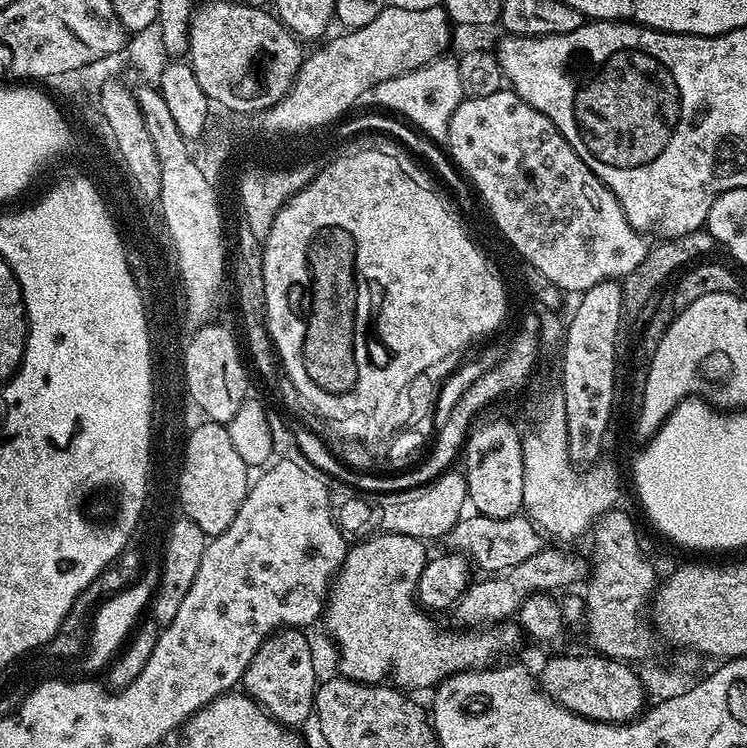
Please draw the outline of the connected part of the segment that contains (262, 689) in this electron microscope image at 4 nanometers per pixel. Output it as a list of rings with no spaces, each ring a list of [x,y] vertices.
[[[282,627],[258,646],[250,666],[246,666],[242,688],[261,708],[285,726],[304,724],[314,712],[316,703],[316,660],[312,657],[312,644],[298,628]]]

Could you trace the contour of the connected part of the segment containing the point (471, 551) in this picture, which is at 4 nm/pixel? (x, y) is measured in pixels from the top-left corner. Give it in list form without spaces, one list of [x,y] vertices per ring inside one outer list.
[[[479,514],[461,515],[460,520],[450,529],[446,537],[447,547],[454,552],[461,552],[467,556],[469,561],[477,569],[480,568],[484,574],[499,574],[518,566],[518,562],[526,562],[526,558],[534,558],[534,554],[538,554],[546,546],[545,537],[539,528],[528,519],[527,515],[517,514],[510,518],[490,518],[489,516],[481,516]]]

